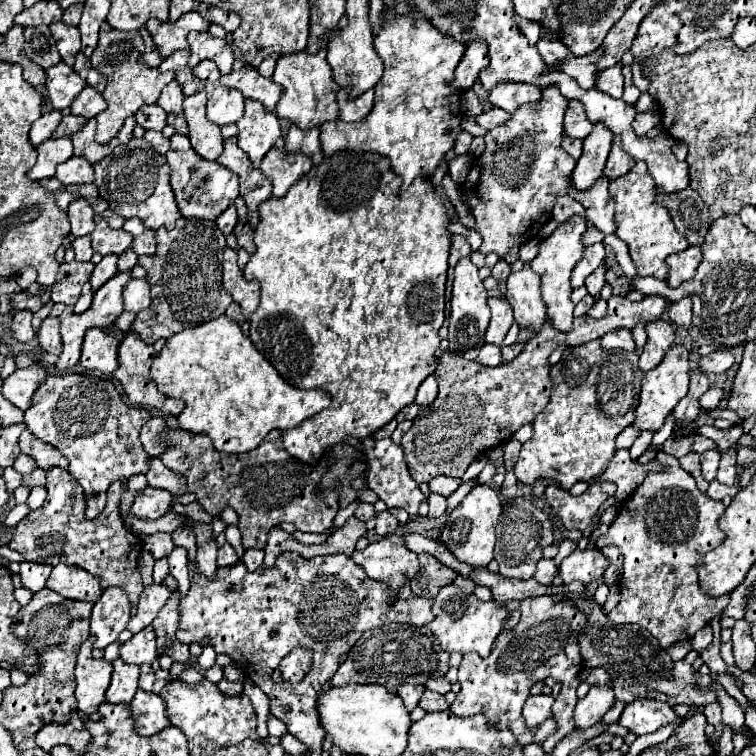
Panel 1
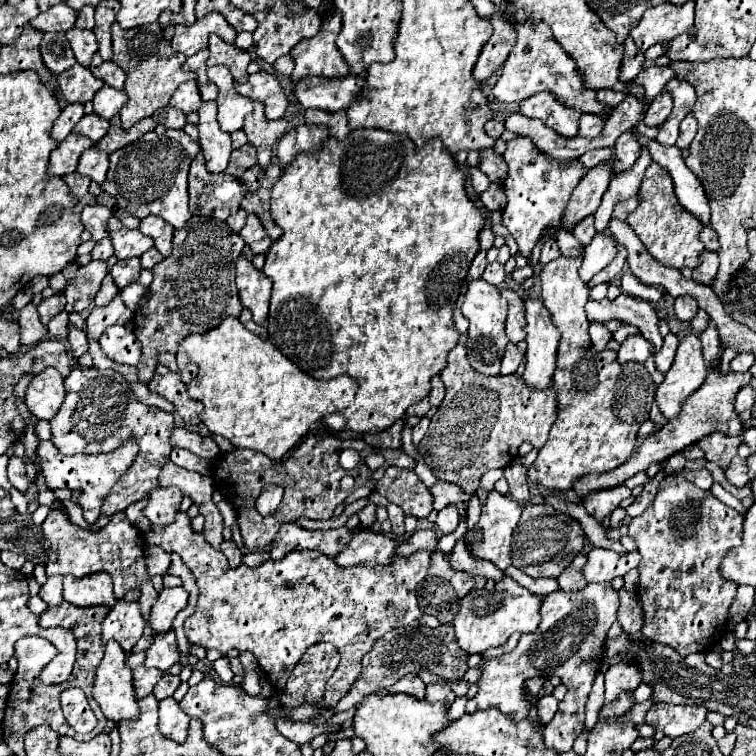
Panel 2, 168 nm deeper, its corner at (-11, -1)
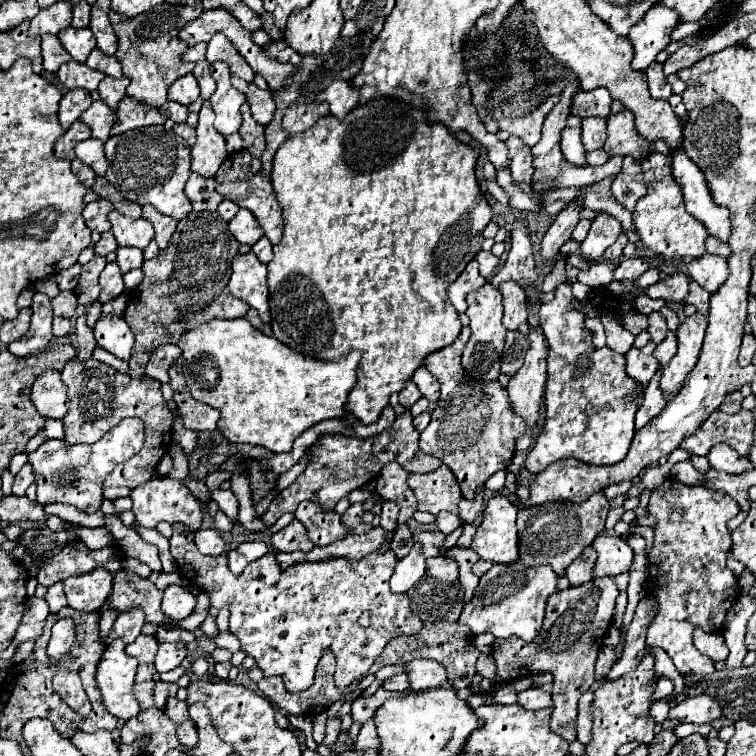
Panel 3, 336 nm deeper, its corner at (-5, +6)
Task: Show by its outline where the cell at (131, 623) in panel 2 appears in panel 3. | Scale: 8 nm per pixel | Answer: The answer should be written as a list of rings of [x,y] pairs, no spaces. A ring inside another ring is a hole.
[[[141,608],[117,612],[117,620],[113,622],[113,628],[105,642],[111,644],[115,638],[121,638],[125,644],[131,644],[141,634],[141,626],[143,626],[143,610]]]

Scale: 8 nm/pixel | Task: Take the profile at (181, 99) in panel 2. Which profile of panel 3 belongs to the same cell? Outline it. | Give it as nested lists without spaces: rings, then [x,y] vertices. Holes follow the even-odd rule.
[[[185,74],[177,78],[169,88],[169,100],[179,102],[183,106],[189,106],[193,100],[199,98],[199,86],[193,74]]]

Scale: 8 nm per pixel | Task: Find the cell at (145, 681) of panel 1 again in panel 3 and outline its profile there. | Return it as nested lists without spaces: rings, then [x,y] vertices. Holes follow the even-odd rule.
[[[157,680],[155,682],[155,704],[157,704],[159,710],[165,708],[165,702],[167,702],[169,696],[175,696],[177,688],[179,686],[173,684],[173,682],[163,682],[163,680]]]

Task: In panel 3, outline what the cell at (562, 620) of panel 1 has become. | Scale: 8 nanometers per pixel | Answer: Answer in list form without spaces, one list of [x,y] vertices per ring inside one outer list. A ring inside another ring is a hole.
[[[609,576],[589,580],[575,588],[557,590],[553,596],[549,596],[547,608],[545,608],[545,620],[543,620],[541,632],[537,634],[537,640],[523,642],[517,636],[497,640],[497,644],[493,648],[493,658],[495,658],[495,666],[497,666],[493,684],[485,692],[473,692],[467,698],[469,708],[475,710],[483,704],[493,704],[495,690],[505,682],[511,682],[515,678],[535,674],[535,672],[551,672],[555,680],[553,680],[551,690],[553,714],[551,714],[549,726],[553,728],[553,732],[561,734],[563,740],[573,742],[577,736],[577,732],[575,732],[577,700],[593,684],[593,668],[595,668],[599,644],[601,644],[601,638],[605,636],[607,628],[611,626],[617,596],[619,596],[619,590],[617,590],[613,578],[609,578]]]

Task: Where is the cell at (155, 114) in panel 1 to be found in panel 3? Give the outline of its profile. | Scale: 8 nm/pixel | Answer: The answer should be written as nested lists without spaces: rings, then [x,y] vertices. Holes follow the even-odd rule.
[[[167,100],[167,102],[159,108],[159,112],[161,112],[165,118],[171,118],[173,122],[185,122],[185,120],[187,120],[187,114],[189,114],[187,106],[181,106],[181,104],[171,102],[171,100]]]

